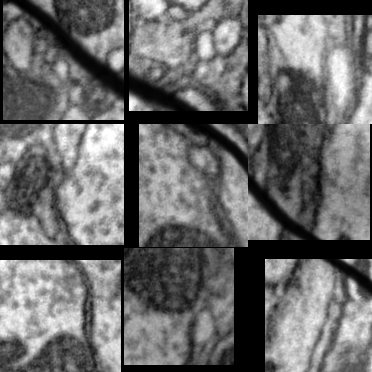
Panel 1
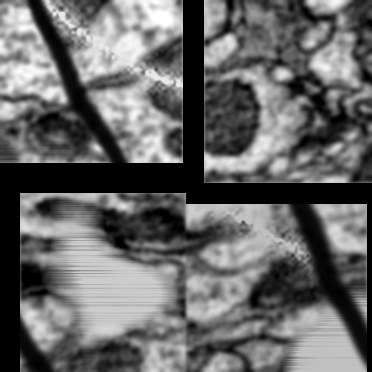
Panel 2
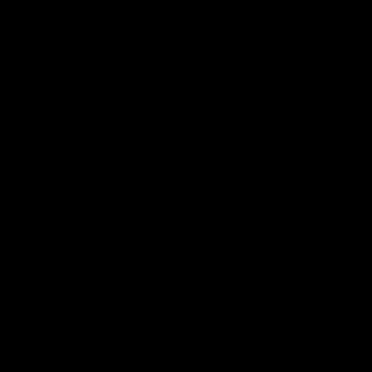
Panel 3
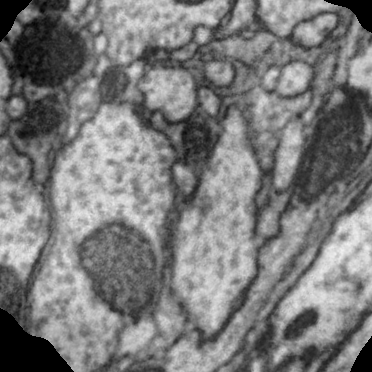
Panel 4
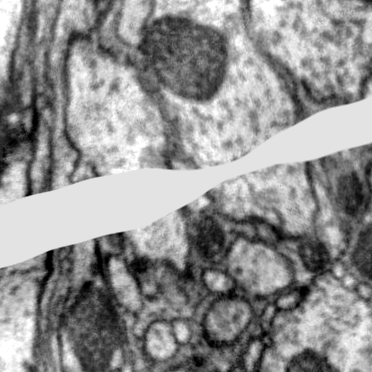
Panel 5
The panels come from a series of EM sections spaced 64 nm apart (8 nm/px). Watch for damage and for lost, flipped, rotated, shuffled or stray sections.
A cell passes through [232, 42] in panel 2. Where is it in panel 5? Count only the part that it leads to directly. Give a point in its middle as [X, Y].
[253, 353]

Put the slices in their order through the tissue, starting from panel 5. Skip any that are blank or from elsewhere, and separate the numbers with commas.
5, 4, 1, 2

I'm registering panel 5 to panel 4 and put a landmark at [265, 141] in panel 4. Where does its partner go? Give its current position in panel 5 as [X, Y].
[153, 284]

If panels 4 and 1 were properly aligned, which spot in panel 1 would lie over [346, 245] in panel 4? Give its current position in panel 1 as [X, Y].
[343, 173]

